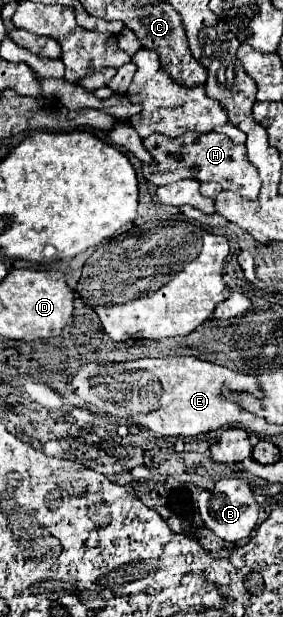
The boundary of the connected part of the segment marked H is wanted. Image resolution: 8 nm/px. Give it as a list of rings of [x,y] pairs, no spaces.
[[[183,133],[181,137],[165,137],[165,135],[149,135],[143,139],[143,147],[151,153],[153,163],[143,163],[143,177],[147,181],[151,181],[153,185],[169,185],[175,183],[179,179],[197,179],[197,181],[215,181],[219,185],[223,185],[223,189],[235,191],[245,199],[255,199],[259,195],[259,187],[261,187],[261,179],[259,179],[259,171],[251,165],[251,161],[247,159],[247,149],[245,145],[237,145],[233,143],[227,135],[221,133]]]

